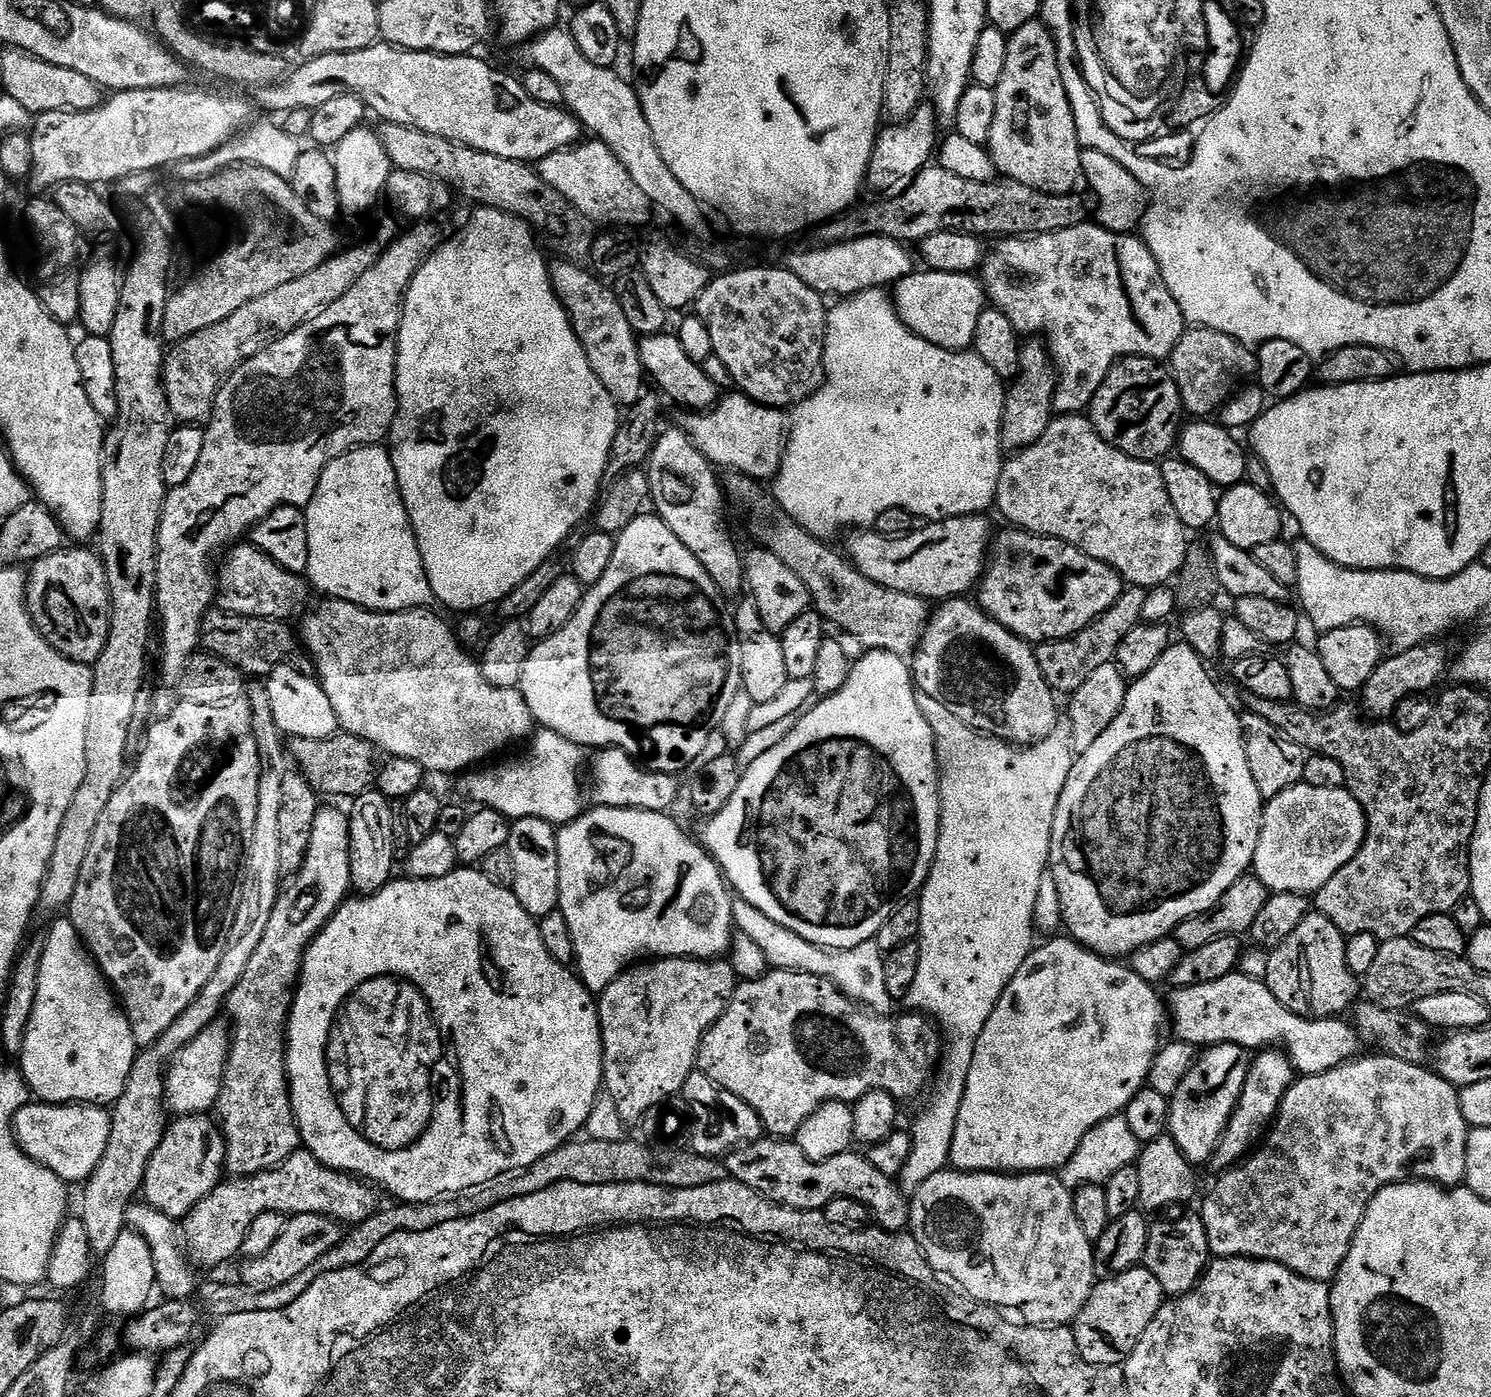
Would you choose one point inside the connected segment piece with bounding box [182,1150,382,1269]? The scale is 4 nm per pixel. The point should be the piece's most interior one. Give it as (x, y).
(213, 1232)

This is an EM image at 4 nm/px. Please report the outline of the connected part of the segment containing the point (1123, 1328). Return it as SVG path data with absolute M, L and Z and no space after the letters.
M1143 1266L1126 1270L1126 1274L1118 1274L1109 1280L1099 1281L1074 1321L1077 1357L1103 1368L1123 1365L1134 1346L1138 1346L1142 1334L1146 1334L1146 1326L1154 1322L1154 1314L1158 1314L1165 1302L1166 1295L1161 1283Z

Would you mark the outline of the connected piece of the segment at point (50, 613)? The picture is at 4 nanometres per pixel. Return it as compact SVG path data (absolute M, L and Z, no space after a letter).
M61 546L54 554L35 560L26 572L26 603L32 625L55 652L79 664L95 664L110 634L112 607L104 561L93 549Z

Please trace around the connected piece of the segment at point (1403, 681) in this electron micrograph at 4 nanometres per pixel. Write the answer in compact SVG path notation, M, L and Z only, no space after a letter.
M1422 642L1410 650L1396 652L1381 660L1374 674L1370 674L1370 678L1364 683L1363 711L1372 718L1390 718L1398 702L1411 696L1431 693L1431 688L1443 678L1444 672L1446 676L1450 668L1450 656L1448 660L1448 652L1442 645L1440 642Z

